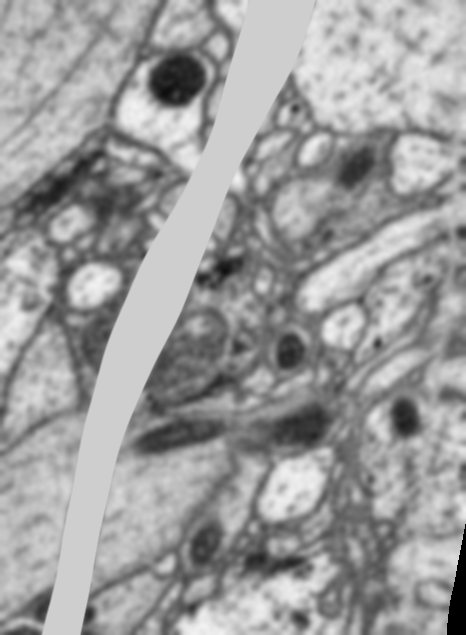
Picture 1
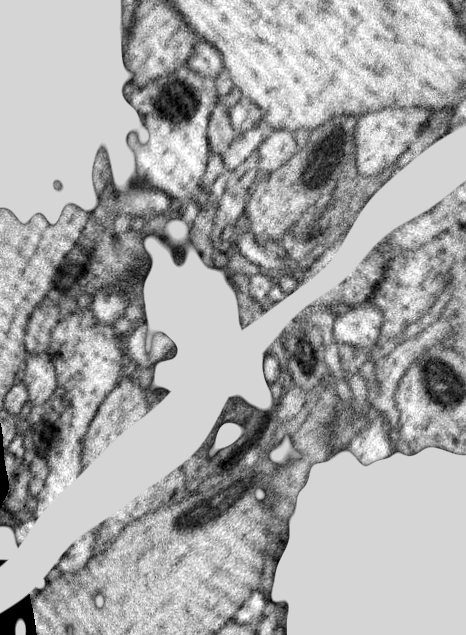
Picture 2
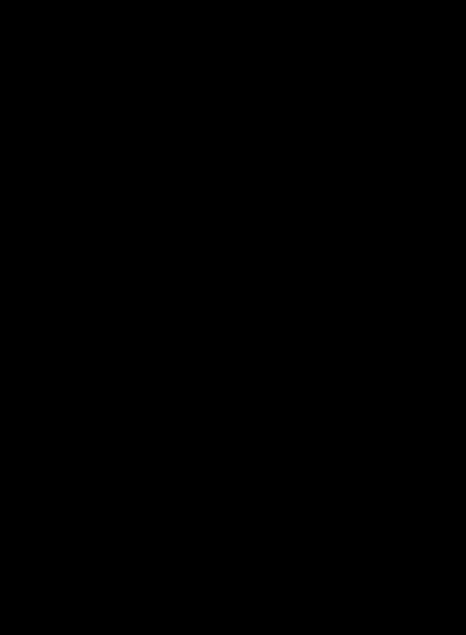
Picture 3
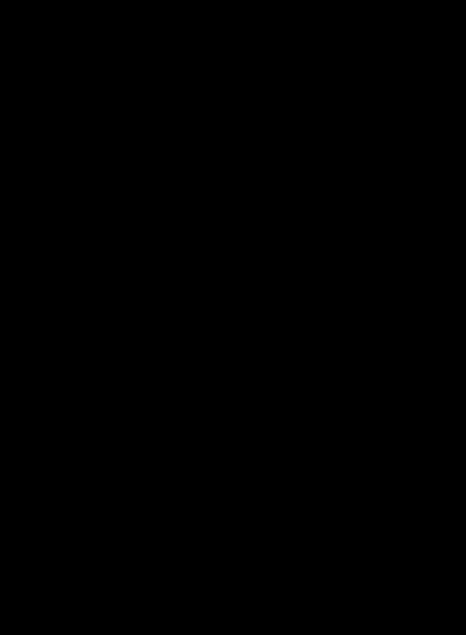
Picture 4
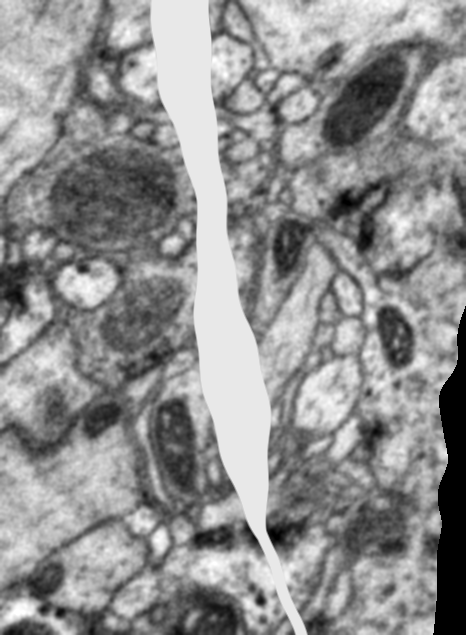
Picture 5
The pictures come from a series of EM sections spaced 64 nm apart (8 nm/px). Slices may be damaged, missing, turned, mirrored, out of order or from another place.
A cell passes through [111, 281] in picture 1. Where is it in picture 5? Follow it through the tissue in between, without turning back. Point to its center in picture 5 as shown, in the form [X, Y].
[83, 286]

